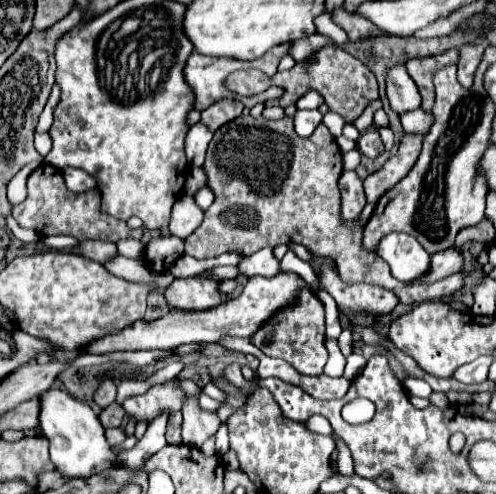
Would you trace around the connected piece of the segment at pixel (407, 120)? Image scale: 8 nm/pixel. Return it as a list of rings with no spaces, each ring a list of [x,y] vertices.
[[[408,111],[406,115],[400,115],[402,127],[406,133],[428,133],[432,125],[432,115],[420,111]]]

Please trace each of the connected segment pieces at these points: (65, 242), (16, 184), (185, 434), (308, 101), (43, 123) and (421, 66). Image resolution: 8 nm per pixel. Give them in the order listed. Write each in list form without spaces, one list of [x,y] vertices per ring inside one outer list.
[[[58,235],[58,237],[42,237],[42,241],[44,241],[48,247],[58,249],[58,251],[60,251],[60,249],[74,249],[74,247],[80,245],[78,239],[66,237],[66,235]]]
[[[34,161],[24,166],[9,182],[7,187],[7,198],[15,206],[22,201],[27,196],[26,181],[31,175],[41,165],[40,162]]]
[[[180,379],[180,387],[186,393],[186,401],[182,405],[182,439],[190,447],[200,447],[206,439],[216,435],[218,427],[222,425],[218,413],[204,411],[198,403],[200,397],[200,385],[196,385],[192,379]]]
[[[310,91],[310,93],[306,93],[304,97],[300,97],[300,99],[296,101],[296,107],[298,107],[298,109],[318,109],[322,103],[324,103],[324,99],[322,99],[318,93]]]
[[[54,85],[54,87],[52,87],[52,93],[50,93],[48,103],[46,103],[44,111],[42,111],[42,113],[40,113],[40,117],[38,117],[38,123],[36,123],[34,133],[46,133],[46,131],[50,129],[50,125],[52,125],[52,111],[54,111],[54,107],[56,107],[58,99],[60,99],[60,91],[58,91],[58,87]]]
[[[448,49],[440,55],[430,55],[430,57],[414,57],[406,61],[406,69],[410,73],[410,77],[414,79],[414,83],[418,85],[418,91],[422,95],[422,109],[430,111],[432,103],[434,103],[434,71],[448,67],[452,63],[456,63],[458,59],[458,51],[456,49]]]

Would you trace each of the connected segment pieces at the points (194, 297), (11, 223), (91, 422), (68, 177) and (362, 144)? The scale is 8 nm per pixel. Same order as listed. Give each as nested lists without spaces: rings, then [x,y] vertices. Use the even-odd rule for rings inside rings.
[[[198,277],[174,279],[164,295],[176,309],[210,309],[220,303],[218,283],[202,281]]]
[[[11,215],[5,218],[5,221],[9,230],[17,239],[27,243],[35,243],[40,240],[38,233],[32,229],[22,229]]]
[[[50,389],[40,395],[40,429],[50,441],[50,459],[56,465],[56,471],[62,475],[90,477],[104,469],[116,465],[116,455],[110,451],[110,445],[104,437],[104,427],[100,425],[96,413],[88,407],[88,403],[70,397],[66,391]]]
[[[64,167],[62,169],[62,177],[68,185],[70,191],[80,193],[80,191],[88,191],[88,189],[96,189],[96,181],[82,169],[74,169],[74,167]]]
[[[368,129],[360,139],[358,139],[358,151],[366,157],[378,157],[382,151],[384,151],[384,145],[382,145],[382,139],[380,139],[380,133],[376,129]]]

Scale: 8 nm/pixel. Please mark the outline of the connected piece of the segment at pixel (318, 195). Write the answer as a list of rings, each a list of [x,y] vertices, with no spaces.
[[[240,115],[232,119],[230,123],[222,125],[208,147],[206,153],[206,163],[204,171],[208,177],[208,187],[214,193],[214,203],[208,207],[204,213],[202,225],[184,239],[186,253],[204,259],[204,257],[216,257],[222,253],[238,251],[242,255],[252,255],[262,247],[276,247],[276,245],[290,245],[290,243],[300,243],[304,245],[310,253],[332,259],[334,265],[338,267],[338,275],[346,283],[374,283],[380,287],[386,287],[388,291],[394,291],[398,299],[408,305],[420,305],[424,301],[434,301],[440,297],[448,297],[462,289],[466,277],[470,275],[468,271],[460,271],[458,275],[450,275],[438,283],[402,283],[392,277],[390,267],[378,259],[378,255],[362,249],[362,227],[356,221],[342,223],[340,221],[340,191],[338,191],[338,177],[342,175],[342,151],[336,145],[336,139],[330,135],[326,125],[318,125],[312,137],[302,139],[294,133],[294,125],[290,117],[284,117],[280,121],[268,121],[264,117],[250,117],[250,115]]]

